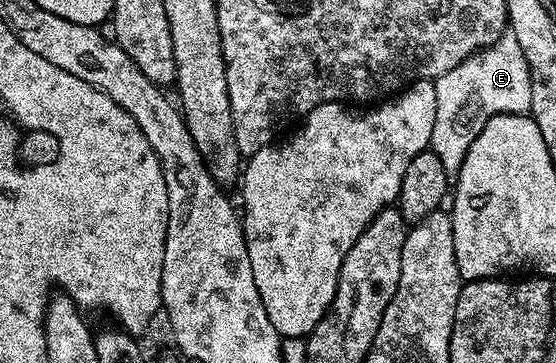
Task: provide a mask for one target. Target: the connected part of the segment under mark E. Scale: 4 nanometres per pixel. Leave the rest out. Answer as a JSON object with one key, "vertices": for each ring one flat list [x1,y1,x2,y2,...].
{"vertices":[[502,33,494,45,473,53,459,67,451,67,435,81,435,127,430,146,443,162,443,171,455,179,463,167,463,159,475,143,479,131,498,113,529,113,531,107,531,71,515,35]]}

